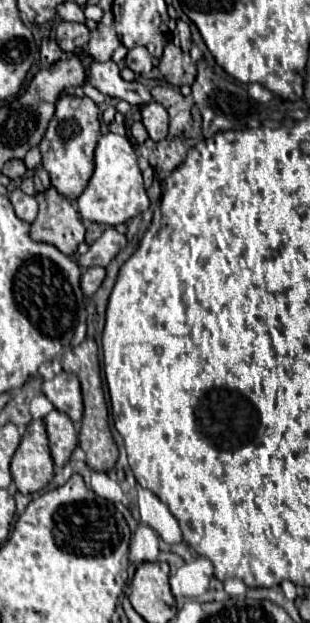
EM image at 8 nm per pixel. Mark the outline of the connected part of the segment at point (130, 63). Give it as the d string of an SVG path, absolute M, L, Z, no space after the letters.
M132 47L124 61L126 61L126 67L130 67L136 75L148 73L152 69L152 55L144 47Z

